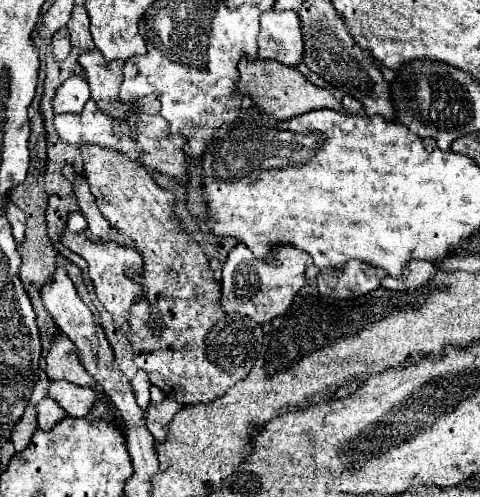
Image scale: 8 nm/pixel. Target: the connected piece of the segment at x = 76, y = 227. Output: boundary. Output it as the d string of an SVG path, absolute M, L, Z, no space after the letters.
M69 213L69 217L67 217L67 231L83 231L87 227L87 221L85 221L85 217L83 217L83 213Z

